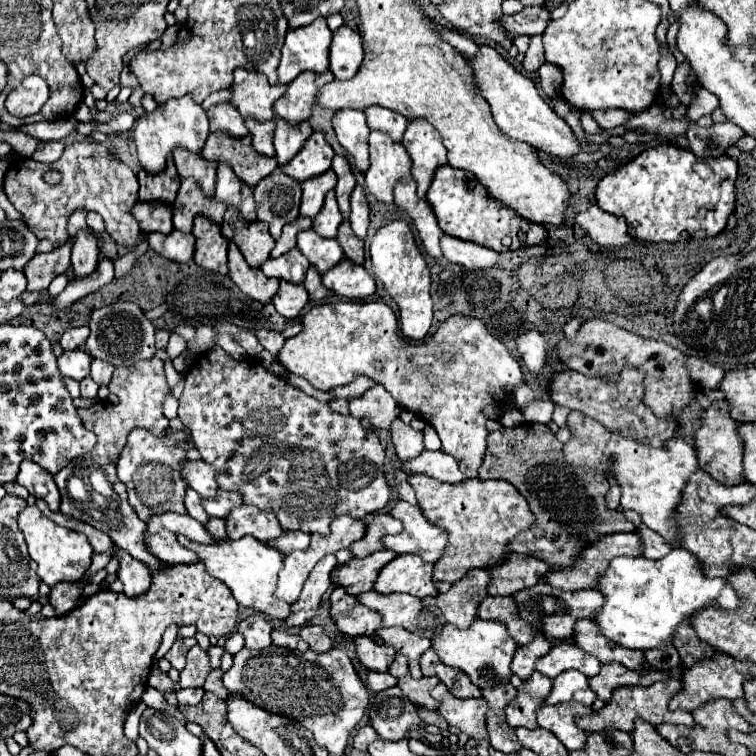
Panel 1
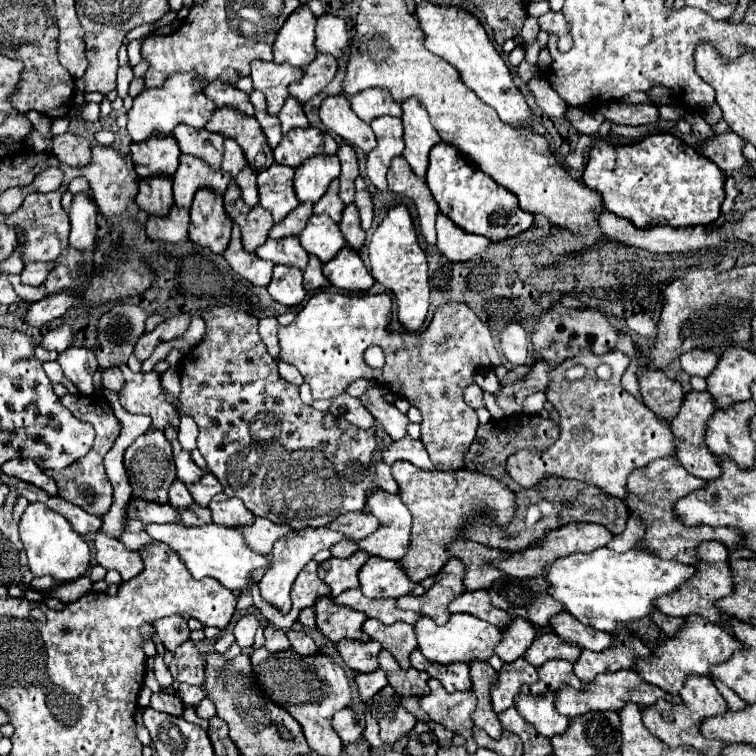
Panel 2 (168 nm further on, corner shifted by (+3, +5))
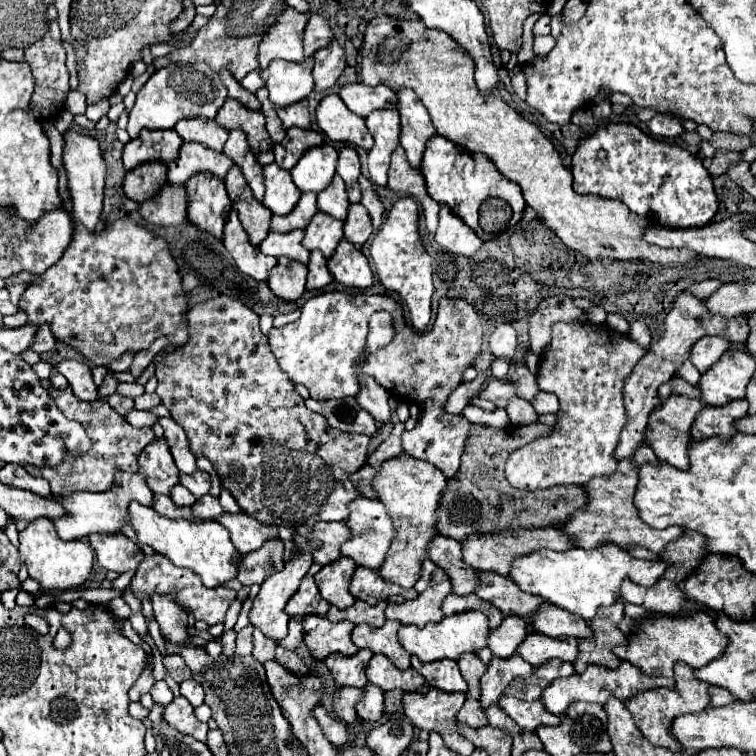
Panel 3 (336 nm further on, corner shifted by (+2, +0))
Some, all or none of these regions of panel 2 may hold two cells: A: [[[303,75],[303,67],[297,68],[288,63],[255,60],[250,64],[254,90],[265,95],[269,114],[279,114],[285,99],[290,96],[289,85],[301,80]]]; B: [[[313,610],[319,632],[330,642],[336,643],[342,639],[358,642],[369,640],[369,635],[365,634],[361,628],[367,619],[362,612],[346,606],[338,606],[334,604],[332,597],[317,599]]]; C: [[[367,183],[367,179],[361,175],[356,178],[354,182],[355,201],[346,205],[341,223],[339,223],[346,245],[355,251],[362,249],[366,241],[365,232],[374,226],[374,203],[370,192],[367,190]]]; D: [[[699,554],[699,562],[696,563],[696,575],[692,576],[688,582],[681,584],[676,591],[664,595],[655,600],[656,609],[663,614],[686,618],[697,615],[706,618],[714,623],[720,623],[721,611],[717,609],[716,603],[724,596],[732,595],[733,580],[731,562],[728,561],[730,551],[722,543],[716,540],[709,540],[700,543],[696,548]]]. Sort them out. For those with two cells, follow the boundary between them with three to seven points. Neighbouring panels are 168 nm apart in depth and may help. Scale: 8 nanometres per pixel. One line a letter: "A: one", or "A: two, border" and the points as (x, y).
A: one
B: one
C: two, border (354, 202), (360, 225), (365, 231)
D: one

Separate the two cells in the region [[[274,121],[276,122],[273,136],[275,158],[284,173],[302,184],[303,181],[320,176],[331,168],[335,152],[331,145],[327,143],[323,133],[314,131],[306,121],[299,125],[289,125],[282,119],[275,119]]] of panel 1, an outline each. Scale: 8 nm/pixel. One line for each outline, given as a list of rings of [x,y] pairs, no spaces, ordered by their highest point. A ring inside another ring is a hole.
[[[275,119],[276,127],[273,136],[275,158],[278,166],[286,165],[300,152],[304,143],[310,138],[314,129],[308,122],[303,121],[299,125],[289,125],[282,119]]]
[[[314,131],[300,152],[286,165],[280,166],[280,169],[302,184],[303,181],[327,172],[331,168],[334,155],[335,152],[323,133]]]

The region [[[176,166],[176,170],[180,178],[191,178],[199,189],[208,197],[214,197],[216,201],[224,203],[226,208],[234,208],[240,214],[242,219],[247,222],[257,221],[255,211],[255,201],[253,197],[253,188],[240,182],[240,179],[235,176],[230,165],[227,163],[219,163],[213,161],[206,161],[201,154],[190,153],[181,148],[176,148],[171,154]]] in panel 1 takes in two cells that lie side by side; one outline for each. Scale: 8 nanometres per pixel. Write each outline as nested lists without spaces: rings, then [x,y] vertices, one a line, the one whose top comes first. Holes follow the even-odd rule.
[[[176,148],[171,154],[180,178],[191,178],[204,195],[212,197],[215,192],[217,164],[206,161],[201,154]]]
[[[227,163],[217,164],[215,192],[213,197],[216,201],[224,203],[226,208],[236,209],[237,213],[240,214],[241,218],[245,219],[245,221],[257,221],[253,188],[248,187],[248,185],[245,185],[244,182],[240,182],[240,179],[235,176],[235,173]]]

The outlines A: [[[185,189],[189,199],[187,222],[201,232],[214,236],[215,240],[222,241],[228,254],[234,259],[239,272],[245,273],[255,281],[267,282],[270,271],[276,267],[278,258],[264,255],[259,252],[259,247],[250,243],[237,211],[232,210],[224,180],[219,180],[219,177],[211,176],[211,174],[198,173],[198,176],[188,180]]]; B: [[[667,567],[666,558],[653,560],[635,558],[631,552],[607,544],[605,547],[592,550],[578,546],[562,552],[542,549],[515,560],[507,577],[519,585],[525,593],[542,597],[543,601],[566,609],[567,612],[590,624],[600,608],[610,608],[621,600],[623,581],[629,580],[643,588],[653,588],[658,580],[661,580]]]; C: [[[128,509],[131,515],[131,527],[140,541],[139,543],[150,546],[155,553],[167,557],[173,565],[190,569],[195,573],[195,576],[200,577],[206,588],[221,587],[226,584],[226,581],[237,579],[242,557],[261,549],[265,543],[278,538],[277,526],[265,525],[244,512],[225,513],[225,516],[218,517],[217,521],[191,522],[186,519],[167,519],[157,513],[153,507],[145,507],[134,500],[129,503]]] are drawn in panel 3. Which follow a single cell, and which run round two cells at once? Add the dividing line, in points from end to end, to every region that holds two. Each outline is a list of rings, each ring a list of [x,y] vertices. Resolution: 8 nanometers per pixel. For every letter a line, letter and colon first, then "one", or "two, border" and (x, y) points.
A: two, border (231, 209), (222, 229), (222, 240)
B: one
C: two, border (216, 521), (229, 532), (231, 543), (242, 556)

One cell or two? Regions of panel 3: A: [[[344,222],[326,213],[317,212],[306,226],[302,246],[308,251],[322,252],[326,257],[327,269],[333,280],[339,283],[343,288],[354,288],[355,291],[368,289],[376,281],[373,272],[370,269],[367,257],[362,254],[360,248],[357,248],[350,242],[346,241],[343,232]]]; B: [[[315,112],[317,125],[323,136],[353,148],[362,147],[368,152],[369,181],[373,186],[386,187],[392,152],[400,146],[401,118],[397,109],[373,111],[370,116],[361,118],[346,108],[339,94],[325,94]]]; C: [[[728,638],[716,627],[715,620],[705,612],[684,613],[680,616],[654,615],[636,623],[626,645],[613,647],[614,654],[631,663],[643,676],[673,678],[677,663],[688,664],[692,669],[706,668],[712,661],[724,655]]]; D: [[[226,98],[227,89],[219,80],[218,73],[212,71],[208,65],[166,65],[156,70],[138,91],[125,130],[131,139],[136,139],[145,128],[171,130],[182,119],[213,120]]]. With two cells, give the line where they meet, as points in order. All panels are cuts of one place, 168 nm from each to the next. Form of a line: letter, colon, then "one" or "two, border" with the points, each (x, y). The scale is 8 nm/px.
A: two, border (344, 240), (335, 248), (333, 254), (327, 260)
B: two, border (365, 118), (364, 122), (374, 142), (369, 151)
C: one
D: one

